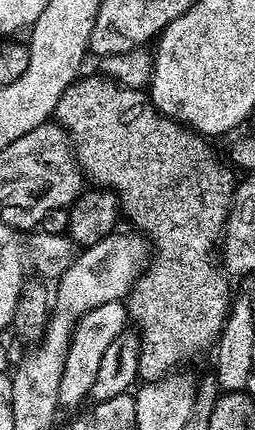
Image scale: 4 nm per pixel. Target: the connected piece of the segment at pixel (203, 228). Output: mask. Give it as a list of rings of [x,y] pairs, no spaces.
[[[102,75],[96,77],[81,76],[72,82],[72,85],[65,90],[64,94],[58,99],[54,112],[55,120],[61,129],[70,138],[71,150],[74,154],[76,164],[82,170],[83,176],[88,177],[93,186],[101,189],[107,189],[116,194],[118,198],[118,209],[121,214],[128,216],[128,221],[133,230],[137,234],[146,238],[147,244],[151,249],[150,260],[145,264],[144,272],[136,278],[126,296],[127,316],[130,318],[131,324],[139,334],[140,350],[138,350],[138,377],[141,382],[158,381],[161,377],[169,376],[173,372],[172,369],[179,361],[184,361],[187,357],[192,357],[195,353],[200,353],[209,348],[215,342],[217,333],[224,325],[225,316],[230,308],[230,296],[228,297],[228,281],[229,278],[212,262],[212,252],[217,252],[218,246],[222,241],[224,232],[224,222],[228,220],[228,210],[232,208],[232,194],[234,192],[234,180],[212,158],[212,153],[208,150],[209,142],[203,136],[197,135],[187,128],[181,127],[171,118],[163,117],[160,113],[152,108],[151,102],[147,96],[139,89],[125,89],[117,85],[114,81],[107,79]]]

